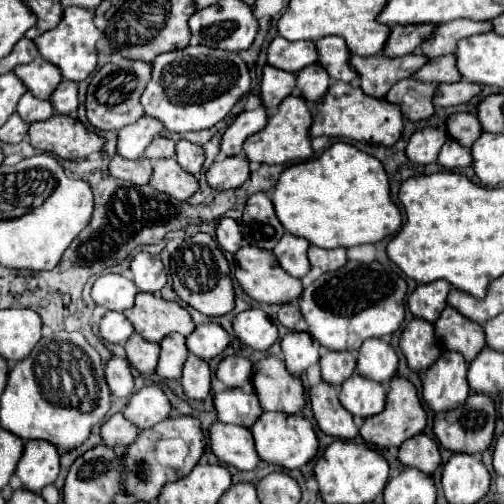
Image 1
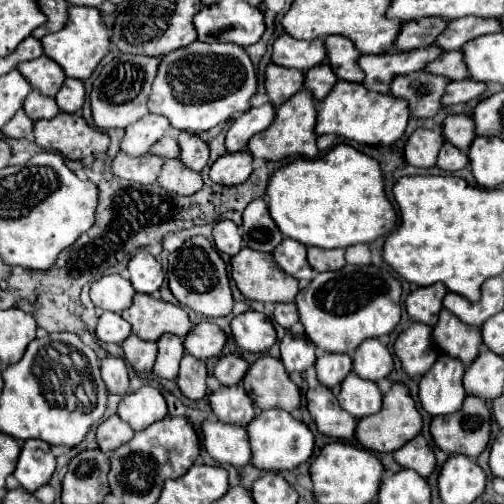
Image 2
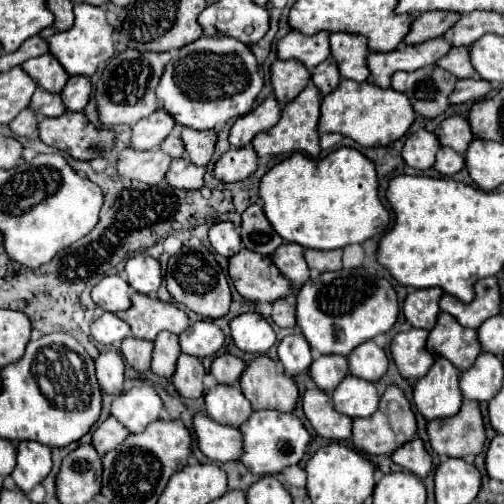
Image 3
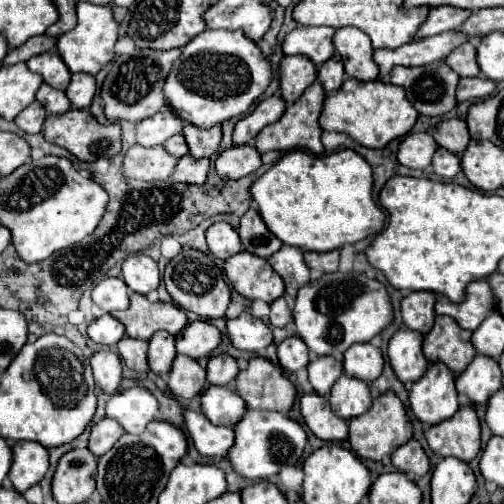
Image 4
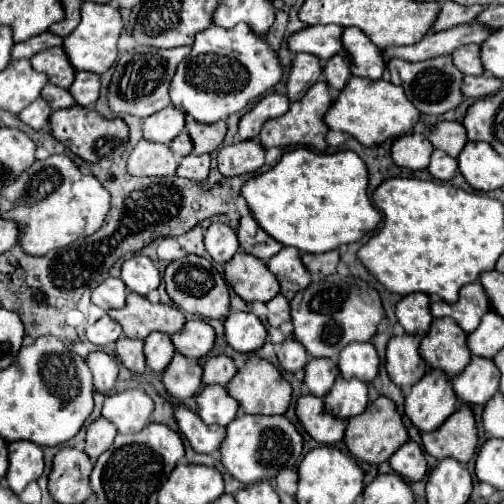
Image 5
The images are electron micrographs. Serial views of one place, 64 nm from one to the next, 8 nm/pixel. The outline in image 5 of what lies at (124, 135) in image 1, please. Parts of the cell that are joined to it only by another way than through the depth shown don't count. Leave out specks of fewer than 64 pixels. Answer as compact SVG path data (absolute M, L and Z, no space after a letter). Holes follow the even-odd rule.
M172 106L148 116L146 120L142 120L144 140L168 144L174 136L178 136L184 130L184 118L186 116Z

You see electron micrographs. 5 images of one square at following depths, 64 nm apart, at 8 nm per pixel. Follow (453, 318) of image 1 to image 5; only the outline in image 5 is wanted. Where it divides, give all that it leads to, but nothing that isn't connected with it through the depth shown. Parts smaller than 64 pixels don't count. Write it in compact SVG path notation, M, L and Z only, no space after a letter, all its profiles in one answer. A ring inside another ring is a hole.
M436 318L420 342L420 356L428 366L440 368L448 378L454 378L472 358L466 338L468 334L452 318Z

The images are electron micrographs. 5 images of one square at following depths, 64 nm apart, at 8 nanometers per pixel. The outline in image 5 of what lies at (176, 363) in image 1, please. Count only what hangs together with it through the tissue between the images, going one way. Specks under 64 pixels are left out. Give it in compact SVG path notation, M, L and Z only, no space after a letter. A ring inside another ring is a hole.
M152 332L146 340L144 340L144 356L146 356L146 364L162 374L164 368L170 364L172 356L174 356L176 348L170 340L170 334L164 332Z

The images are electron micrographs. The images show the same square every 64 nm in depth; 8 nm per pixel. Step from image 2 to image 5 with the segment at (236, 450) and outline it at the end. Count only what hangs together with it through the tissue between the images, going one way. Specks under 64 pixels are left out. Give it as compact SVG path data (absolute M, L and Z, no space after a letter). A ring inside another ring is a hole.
M186 406L176 408L176 420L178 420L180 432L188 438L194 452L212 454L222 446L222 442L226 438L224 436L226 428L204 424L202 418L196 412L192 412L190 408L186 408Z

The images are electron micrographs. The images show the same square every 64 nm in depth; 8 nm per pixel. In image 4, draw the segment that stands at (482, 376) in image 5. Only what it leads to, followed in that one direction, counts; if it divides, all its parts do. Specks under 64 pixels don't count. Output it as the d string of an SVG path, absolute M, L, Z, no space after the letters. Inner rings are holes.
M478 354L472 364L456 378L458 394L472 404L486 404L490 396L500 390L500 386L502 372L498 360L482 354Z

